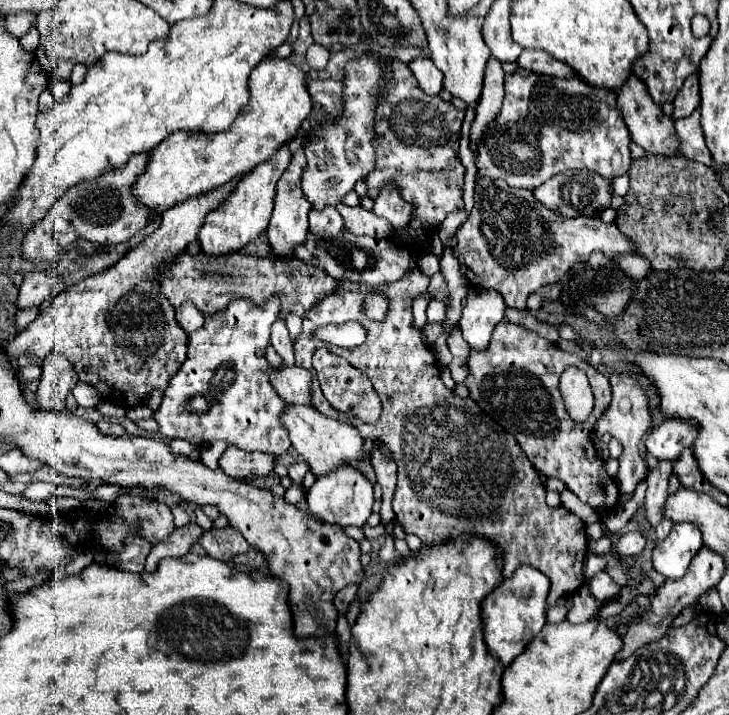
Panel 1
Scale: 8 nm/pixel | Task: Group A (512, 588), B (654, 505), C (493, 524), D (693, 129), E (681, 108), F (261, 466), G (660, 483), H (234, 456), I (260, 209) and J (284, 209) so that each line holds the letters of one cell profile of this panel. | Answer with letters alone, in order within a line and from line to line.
A
B G
C
D
E
F H
I
J

